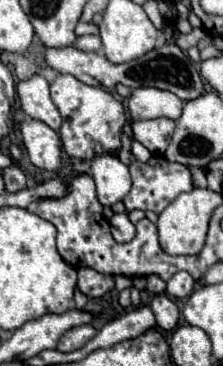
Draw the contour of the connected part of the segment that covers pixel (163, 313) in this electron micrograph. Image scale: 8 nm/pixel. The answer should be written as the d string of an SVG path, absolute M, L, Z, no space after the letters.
M165 293L153 297L153 301L151 301L151 311L155 313L157 325L159 325L163 331L173 331L173 329L177 327L179 309L177 309L177 305L175 305Z

